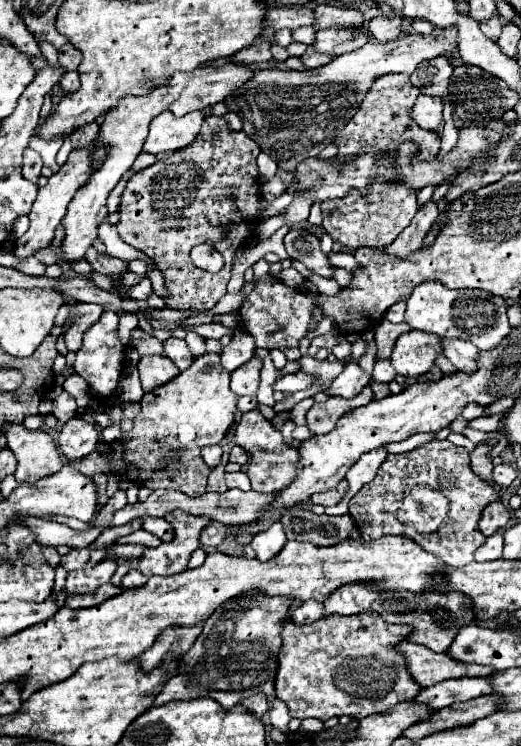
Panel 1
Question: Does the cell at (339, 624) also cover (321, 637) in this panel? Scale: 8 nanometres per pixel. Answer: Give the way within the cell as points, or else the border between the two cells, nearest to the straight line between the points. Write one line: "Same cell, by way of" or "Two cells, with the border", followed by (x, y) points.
Same cell, by way of (328, 627)

